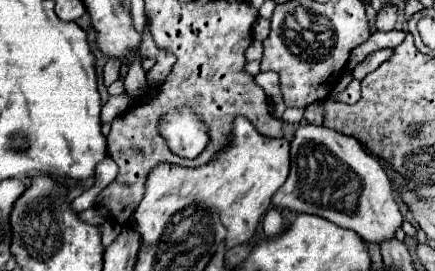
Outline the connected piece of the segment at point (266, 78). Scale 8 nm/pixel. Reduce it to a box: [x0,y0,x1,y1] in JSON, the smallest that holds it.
[258,72,286,118]

